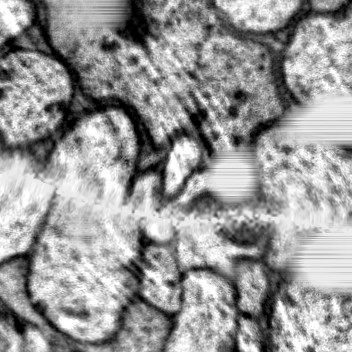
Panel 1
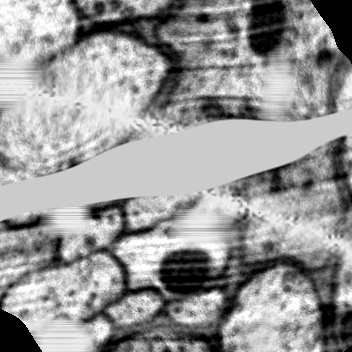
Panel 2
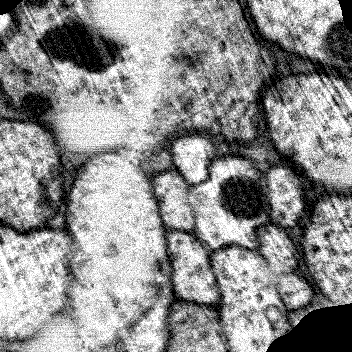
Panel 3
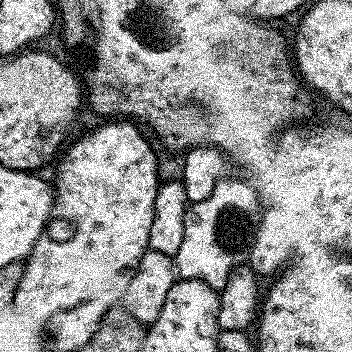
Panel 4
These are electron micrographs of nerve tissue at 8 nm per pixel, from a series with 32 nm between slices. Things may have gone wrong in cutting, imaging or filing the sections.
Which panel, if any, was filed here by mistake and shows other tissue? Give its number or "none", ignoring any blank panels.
none

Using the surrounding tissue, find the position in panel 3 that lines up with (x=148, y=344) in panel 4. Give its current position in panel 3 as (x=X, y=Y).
(x=225, y=322)

